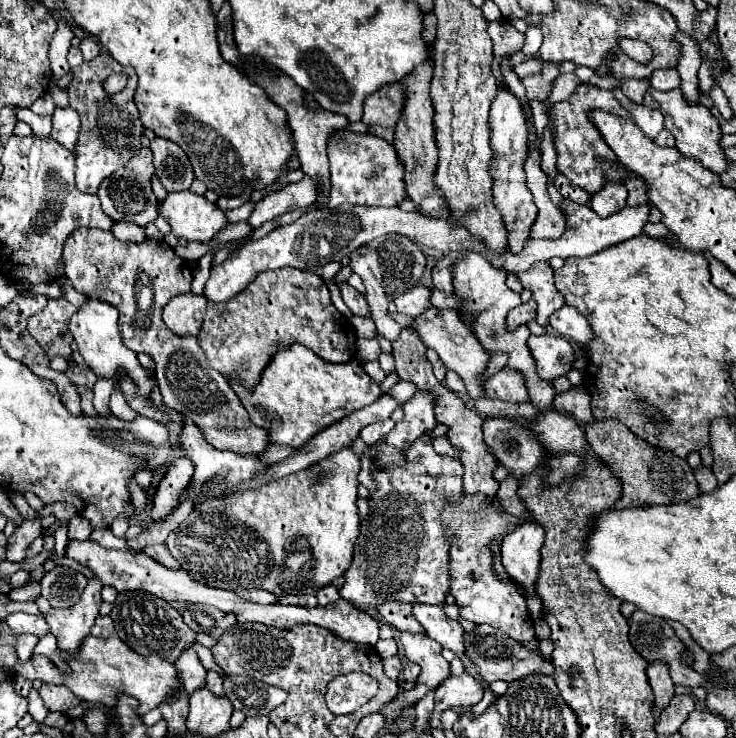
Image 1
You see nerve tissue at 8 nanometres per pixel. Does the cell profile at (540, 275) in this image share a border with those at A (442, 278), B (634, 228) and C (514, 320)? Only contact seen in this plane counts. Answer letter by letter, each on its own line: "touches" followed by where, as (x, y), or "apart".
A: apart
B: touches (531, 266)
C: touches (536, 307)

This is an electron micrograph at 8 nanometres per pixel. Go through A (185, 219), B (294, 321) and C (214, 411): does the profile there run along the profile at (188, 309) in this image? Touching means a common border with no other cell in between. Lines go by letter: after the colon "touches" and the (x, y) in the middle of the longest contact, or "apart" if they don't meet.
A: apart
B: touches (203, 317)
C: touches (165, 322)

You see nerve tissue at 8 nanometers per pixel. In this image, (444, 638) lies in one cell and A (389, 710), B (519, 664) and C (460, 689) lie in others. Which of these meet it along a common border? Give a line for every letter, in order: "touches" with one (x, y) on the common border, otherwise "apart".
A: touches (433, 638)
B: touches (472, 662)
C: touches (475, 678)

